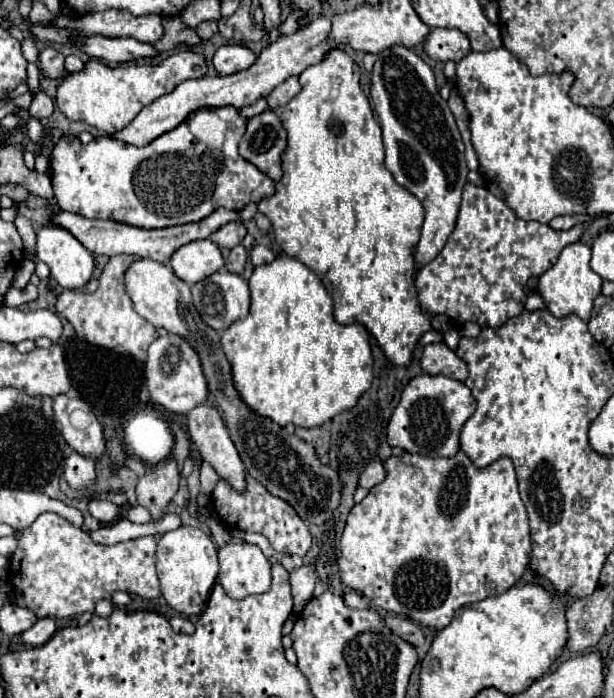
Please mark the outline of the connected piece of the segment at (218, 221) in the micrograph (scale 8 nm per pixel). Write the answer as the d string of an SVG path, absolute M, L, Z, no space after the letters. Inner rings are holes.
M219 208L211 216L203 218L201 222L181 224L181 226L171 226L171 228L159 228L159 230L143 230L143 228L119 224L119 222L113 222L113 220L89 220L89 218L83 218L79 214L59 210L57 214L51 214L51 224L69 230L93 254L105 254L105 256L135 254L139 258L153 258L155 262L167 262L175 254L177 248L181 248L181 246L185 246L185 244L189 244L193 240L209 238L217 228L221 228L223 224L227 224L227 222L231 222L235 218L237 218L237 214L233 210Z

